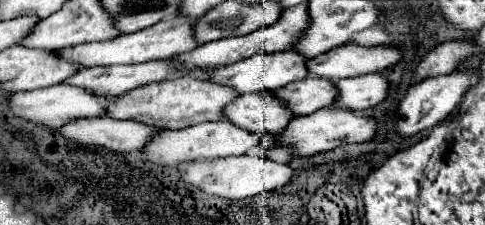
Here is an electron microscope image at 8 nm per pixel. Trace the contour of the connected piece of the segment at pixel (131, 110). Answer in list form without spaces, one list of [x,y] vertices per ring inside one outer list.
[[[178,77],[164,83],[146,85],[146,89],[134,89],[128,95],[124,93],[110,107],[110,115],[116,119],[134,119],[148,125],[158,125],[164,129],[184,129],[204,121],[224,121],[224,109],[236,97],[238,93],[234,93],[234,87],[200,81],[194,77]]]

